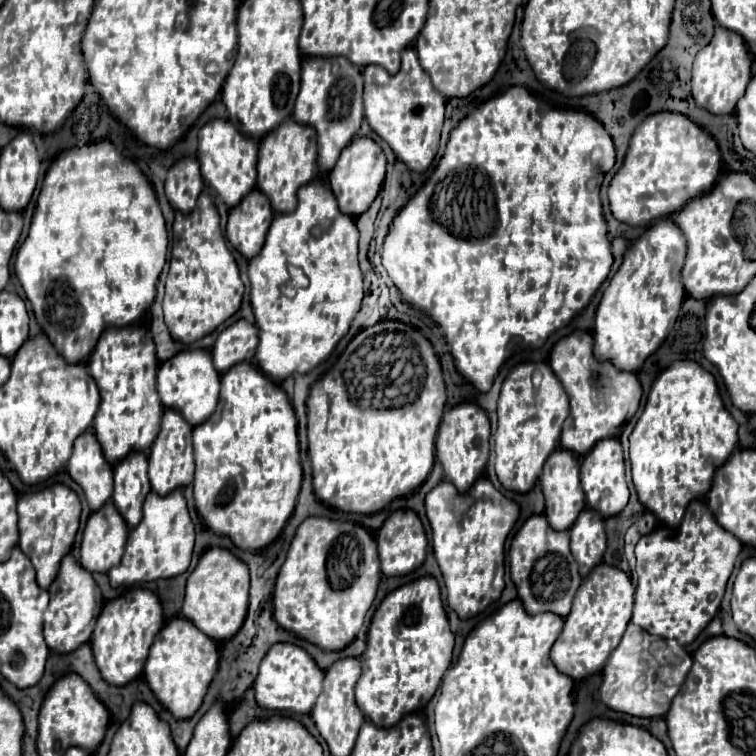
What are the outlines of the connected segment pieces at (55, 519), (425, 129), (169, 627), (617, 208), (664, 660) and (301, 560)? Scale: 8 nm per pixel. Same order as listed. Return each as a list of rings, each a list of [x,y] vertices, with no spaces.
[[[64,483],[48,485],[36,493],[24,493],[18,499],[18,527],[20,549],[32,559],[36,569],[36,581],[42,589],[48,589],[58,573],[60,559],[70,551],[78,525],[80,525],[80,499],[74,489]]]
[[[412,47],[402,51],[400,71],[390,75],[380,65],[364,67],[364,107],[370,127],[392,147],[396,157],[410,169],[422,173],[430,167],[438,151],[440,129],[444,123],[446,97],[438,93],[430,75],[422,69],[418,55]]]
[[[172,617],[154,637],[150,655],[144,665],[144,675],[150,689],[162,701],[162,705],[166,705],[166,709],[170,709],[176,719],[188,719],[202,705],[206,689],[216,673],[216,667],[218,667],[216,643],[210,641],[210,637],[206,637],[204,633],[198,633],[190,619]]]
[[[674,111],[652,113],[634,131],[624,165],[612,177],[608,187],[608,199],[612,213],[618,221],[630,225],[648,225],[654,219],[666,217],[688,199],[698,193],[706,193],[714,187],[720,175],[720,149],[690,117]]]
[[[628,623],[620,645],[612,651],[600,685],[600,699],[614,711],[630,713],[636,717],[662,717],[672,697],[678,693],[686,673],[692,667],[692,657],[678,641],[654,637],[642,627]]]
[[[308,517],[306,521],[302,521],[302,525],[298,527],[294,539],[292,539],[292,545],[290,545],[290,551],[286,555],[286,561],[284,565],[280,567],[280,573],[278,573],[278,579],[276,579],[276,589],[274,589],[274,619],[278,621],[278,625],[282,629],[288,629],[300,637],[304,637],[306,641],[318,645],[320,649],[324,651],[340,651],[344,649],[354,637],[356,633],[360,631],[362,623],[364,623],[364,617],[366,617],[366,611],[370,609],[374,597],[376,597],[376,589],[378,589],[378,581],[380,581],[380,569],[378,569],[378,551],[376,551],[376,541],[374,537],[370,535],[368,529],[364,529],[362,525],[358,523],[352,523],[352,521],[336,521],[336,519],[328,519],[328,517]]]

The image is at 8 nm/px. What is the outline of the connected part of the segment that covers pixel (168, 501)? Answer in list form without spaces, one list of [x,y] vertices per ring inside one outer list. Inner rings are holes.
[[[174,489],[168,495],[148,493],[142,507],[142,521],[130,531],[122,563],[108,571],[112,587],[134,587],[144,581],[156,581],[164,577],[176,577],[190,565],[194,549],[194,523],[188,515],[182,489]]]

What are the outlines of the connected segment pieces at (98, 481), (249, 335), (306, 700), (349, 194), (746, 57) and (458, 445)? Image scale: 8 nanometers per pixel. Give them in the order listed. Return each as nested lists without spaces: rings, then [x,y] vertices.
[[[92,431],[82,433],[74,441],[68,473],[84,489],[92,511],[98,511],[112,497],[112,465],[102,457],[102,449]]]
[[[238,319],[230,327],[226,327],[212,349],[214,367],[218,373],[224,373],[230,369],[230,365],[236,365],[238,361],[250,361],[254,357],[258,345],[258,327],[254,323],[248,323],[246,319]]]
[[[274,643],[260,663],[260,673],[254,681],[256,701],[264,709],[278,709],[290,713],[310,713],[318,693],[322,691],[324,671],[306,653],[306,649],[294,643]]]
[[[354,137],[350,141],[350,145],[346,145],[346,149],[342,149],[334,169],[330,169],[330,173],[328,173],[330,189],[336,195],[342,213],[352,215],[352,217],[358,217],[360,213],[364,213],[370,207],[370,203],[374,201],[374,197],[378,195],[384,175],[386,175],[386,157],[384,157],[382,147],[376,141],[372,141],[370,137]]]
[[[716,23],[712,41],[704,45],[694,59],[694,67],[692,67],[694,101],[716,115],[732,113],[750,81],[750,65],[752,65],[752,57],[744,39],[736,31],[730,31]]]
[[[460,403],[444,413],[436,435],[436,457],[444,467],[444,477],[452,481],[460,493],[470,489],[470,485],[484,475],[490,451],[488,441],[490,441],[490,421],[482,407],[474,403]]]

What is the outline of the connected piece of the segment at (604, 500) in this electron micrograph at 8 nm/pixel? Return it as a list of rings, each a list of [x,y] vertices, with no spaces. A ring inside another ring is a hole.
[[[616,437],[600,439],[584,457],[580,463],[580,479],[586,493],[586,505],[594,511],[598,511],[602,517],[610,517],[620,513],[628,503],[628,483],[626,483],[626,467],[624,467],[624,455],[622,445]]]

